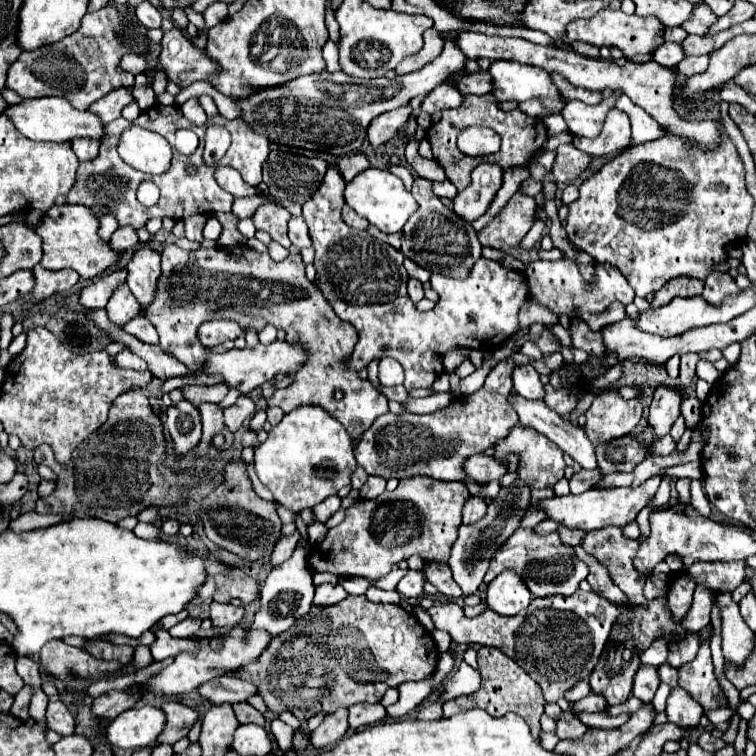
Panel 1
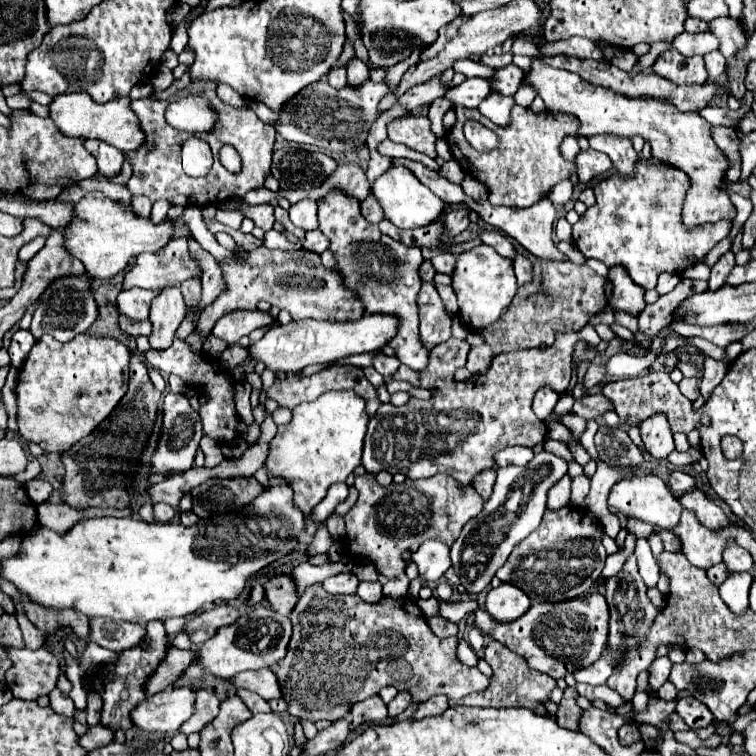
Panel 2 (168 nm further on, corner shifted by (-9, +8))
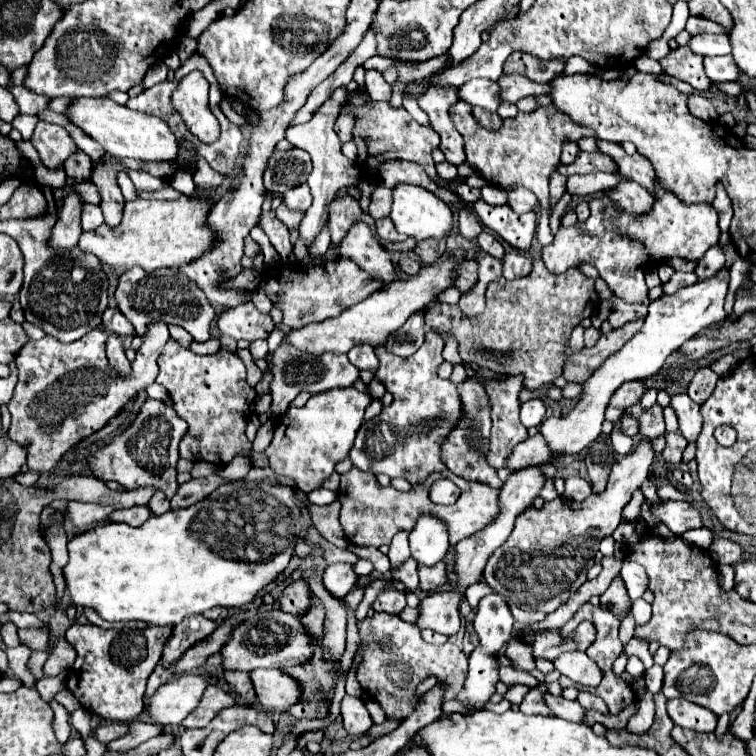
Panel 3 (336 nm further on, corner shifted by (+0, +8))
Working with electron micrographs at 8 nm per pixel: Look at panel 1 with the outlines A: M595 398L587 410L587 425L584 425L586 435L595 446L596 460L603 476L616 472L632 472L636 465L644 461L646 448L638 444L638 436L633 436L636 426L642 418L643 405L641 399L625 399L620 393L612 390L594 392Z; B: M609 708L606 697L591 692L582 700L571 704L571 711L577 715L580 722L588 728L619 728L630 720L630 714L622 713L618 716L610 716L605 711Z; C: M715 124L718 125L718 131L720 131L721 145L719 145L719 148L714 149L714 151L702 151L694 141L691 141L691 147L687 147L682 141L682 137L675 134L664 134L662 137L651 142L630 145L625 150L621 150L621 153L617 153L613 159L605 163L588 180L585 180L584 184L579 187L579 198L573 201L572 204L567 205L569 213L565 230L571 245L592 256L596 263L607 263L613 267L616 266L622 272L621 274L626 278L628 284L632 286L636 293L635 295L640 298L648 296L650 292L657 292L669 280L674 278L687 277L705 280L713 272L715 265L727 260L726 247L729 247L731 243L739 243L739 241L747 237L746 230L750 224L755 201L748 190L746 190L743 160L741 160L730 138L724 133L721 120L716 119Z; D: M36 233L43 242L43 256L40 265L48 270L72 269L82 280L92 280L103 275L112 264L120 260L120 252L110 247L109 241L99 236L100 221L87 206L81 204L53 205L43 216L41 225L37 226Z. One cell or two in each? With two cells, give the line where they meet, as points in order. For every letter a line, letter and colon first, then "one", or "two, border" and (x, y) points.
A: two, border (631, 435), (621, 435), (600, 443), (595, 447)
B: two, border (604, 712), (580, 710), (576, 714)
C: one
D: one

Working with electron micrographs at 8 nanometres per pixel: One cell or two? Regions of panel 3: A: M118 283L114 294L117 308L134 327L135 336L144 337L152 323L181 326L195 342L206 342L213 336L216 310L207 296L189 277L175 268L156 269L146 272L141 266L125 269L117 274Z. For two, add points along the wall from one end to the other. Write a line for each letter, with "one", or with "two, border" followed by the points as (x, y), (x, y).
A: one

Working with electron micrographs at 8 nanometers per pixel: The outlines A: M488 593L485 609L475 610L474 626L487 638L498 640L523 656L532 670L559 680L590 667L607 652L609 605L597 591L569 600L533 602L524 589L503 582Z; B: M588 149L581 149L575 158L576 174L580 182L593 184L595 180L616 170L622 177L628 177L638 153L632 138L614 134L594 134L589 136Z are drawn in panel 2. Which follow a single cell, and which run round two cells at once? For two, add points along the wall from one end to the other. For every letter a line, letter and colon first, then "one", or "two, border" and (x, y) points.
A: two, border (532, 601), (521, 615), (507, 621), (495, 619), (484, 610)
B: two, border (589, 147), (602, 151), (611, 160), (614, 169)

